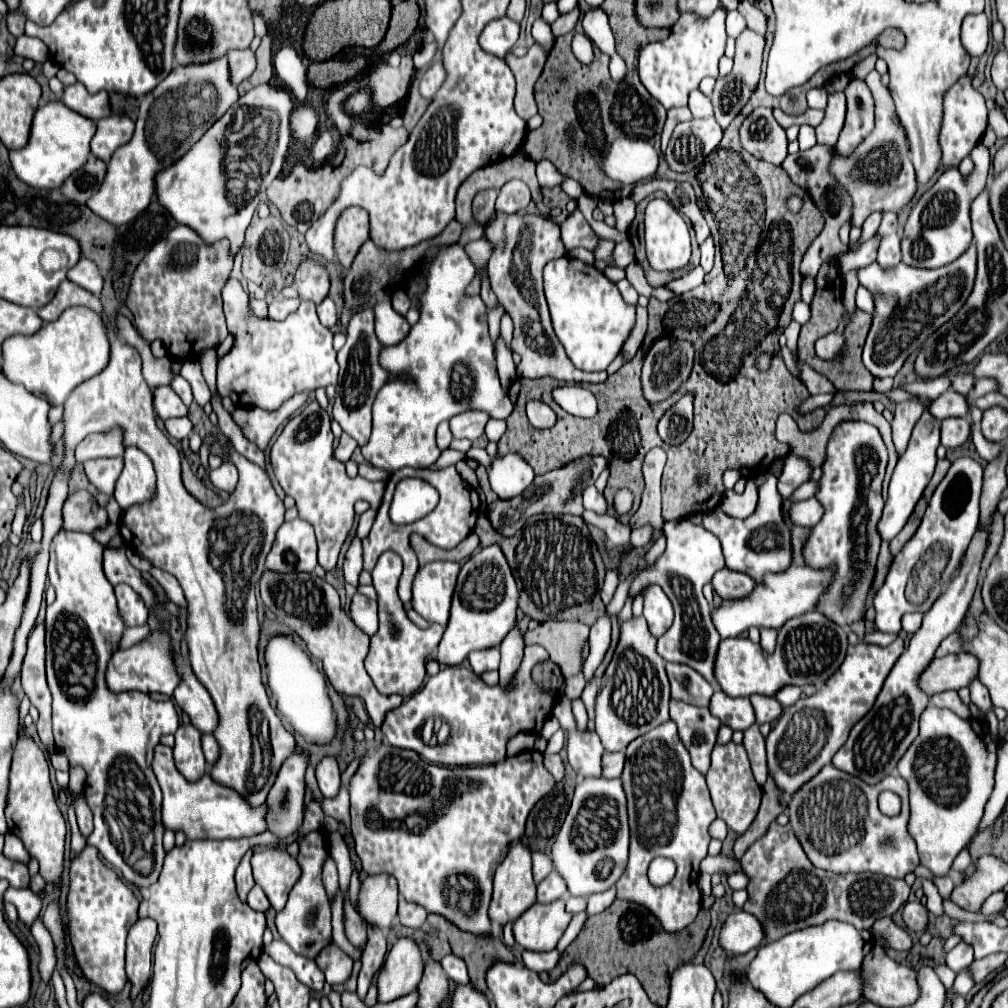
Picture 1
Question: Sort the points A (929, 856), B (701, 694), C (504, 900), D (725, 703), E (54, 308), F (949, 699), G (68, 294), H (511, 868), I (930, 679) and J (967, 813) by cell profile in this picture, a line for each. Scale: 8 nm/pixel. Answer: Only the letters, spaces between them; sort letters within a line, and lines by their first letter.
A J
B
C H
D
E G
F
I

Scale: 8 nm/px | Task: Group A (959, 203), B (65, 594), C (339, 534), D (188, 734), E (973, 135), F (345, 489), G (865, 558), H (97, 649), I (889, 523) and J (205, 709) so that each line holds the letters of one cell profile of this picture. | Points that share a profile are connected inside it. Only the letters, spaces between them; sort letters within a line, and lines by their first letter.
A
B H
C F
D
E
G
I
J

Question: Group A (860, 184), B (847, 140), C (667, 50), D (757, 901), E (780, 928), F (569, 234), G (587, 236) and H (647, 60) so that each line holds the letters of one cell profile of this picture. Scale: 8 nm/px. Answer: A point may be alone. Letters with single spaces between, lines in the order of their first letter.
A
B
C H
D E
F G

